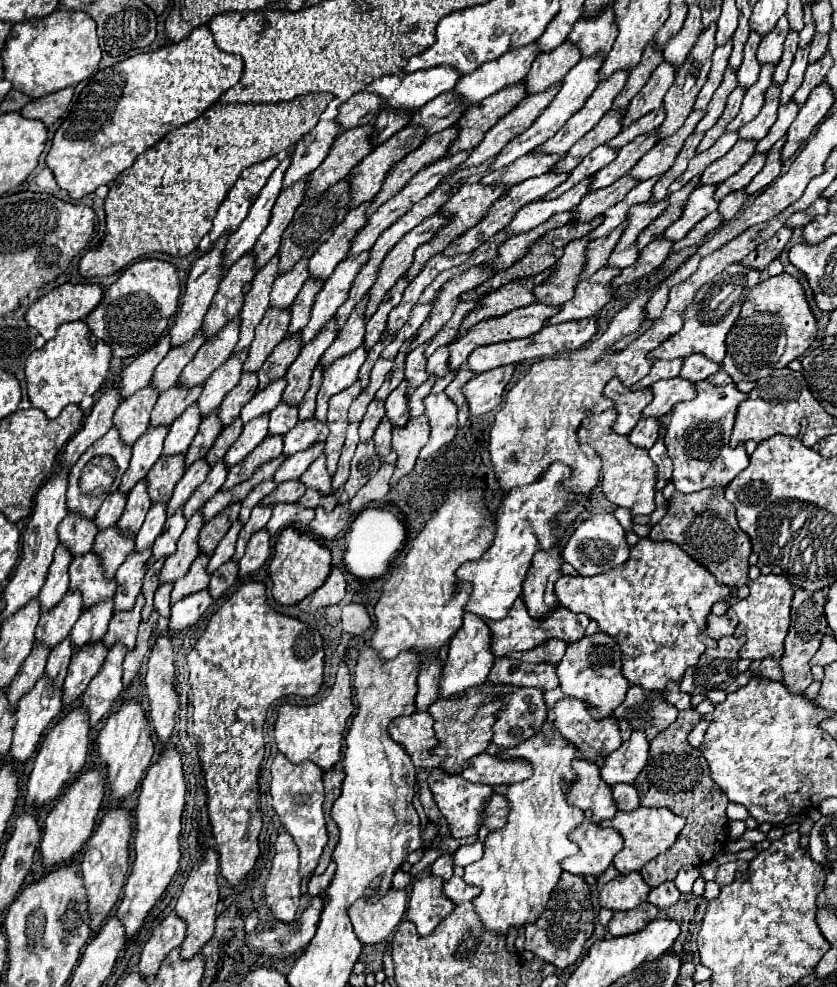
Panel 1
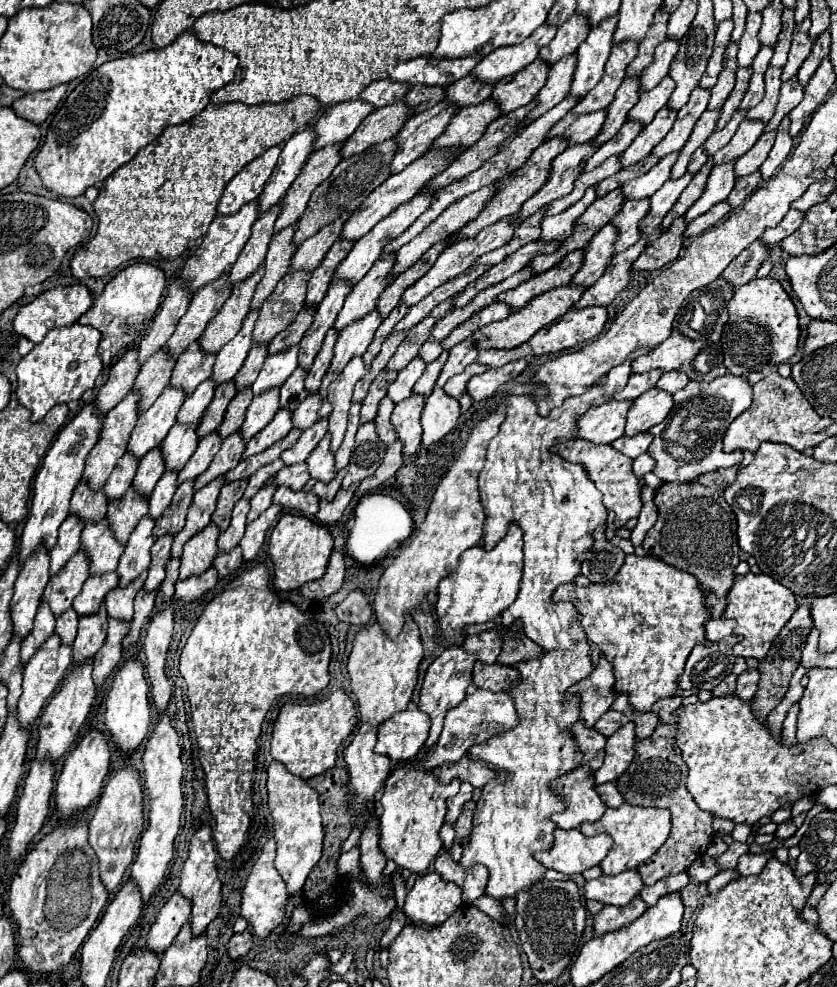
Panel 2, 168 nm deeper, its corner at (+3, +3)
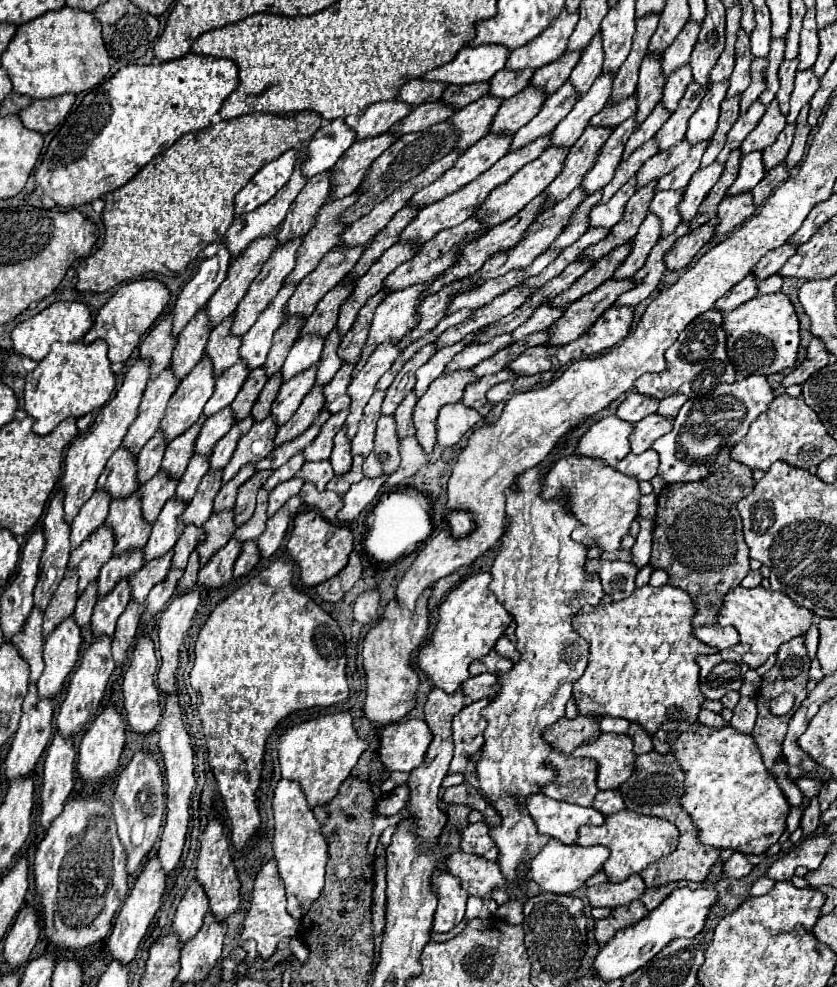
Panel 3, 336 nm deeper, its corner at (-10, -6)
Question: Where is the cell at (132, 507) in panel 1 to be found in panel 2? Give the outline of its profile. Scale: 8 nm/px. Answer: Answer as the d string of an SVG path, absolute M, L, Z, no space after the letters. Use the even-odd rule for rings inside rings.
M152 449L140 459L136 477L132 481L132 489L142 497L150 497L158 479L162 477L162 473L164 473L164 461L160 461L160 453L156 453L156 449Z

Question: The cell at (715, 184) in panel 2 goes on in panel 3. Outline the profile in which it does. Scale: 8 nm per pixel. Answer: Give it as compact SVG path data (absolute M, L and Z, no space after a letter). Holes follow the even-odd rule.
M751 152L745 154L741 160L741 168L739 168L739 176L733 182L733 186L729 188L727 194L737 194L737 192L745 192L745 190L753 190L765 176L765 166L763 166L763 158L761 152Z

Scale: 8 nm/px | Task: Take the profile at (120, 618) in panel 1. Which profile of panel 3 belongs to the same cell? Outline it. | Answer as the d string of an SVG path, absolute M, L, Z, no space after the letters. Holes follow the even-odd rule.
M169 550L167 554L147 562L141 570L137 570L135 574L131 574L129 584L131 584L131 598L135 598L137 602L145 602L149 590L161 582L165 578L165 574L169 572L171 566L171 558L173 558L173 550Z

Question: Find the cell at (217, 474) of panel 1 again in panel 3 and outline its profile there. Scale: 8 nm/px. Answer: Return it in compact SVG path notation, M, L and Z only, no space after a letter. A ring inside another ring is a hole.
M267 416L261 422L255 422L253 428L239 440L239 446L231 458L231 462L225 466L223 472L223 482L231 480L241 466L249 462L259 462L263 460L271 450L273 450L273 440L279 430L279 426L273 422L273 416Z

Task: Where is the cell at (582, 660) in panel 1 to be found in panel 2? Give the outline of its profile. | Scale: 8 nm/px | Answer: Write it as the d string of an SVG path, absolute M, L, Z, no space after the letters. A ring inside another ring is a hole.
M600 655L598 665L594 667L592 675L570 689L570 693L580 693L582 697L580 719L588 727L592 727L610 709L616 697L614 683L616 683L616 677L614 677L612 665L606 661L606 657Z

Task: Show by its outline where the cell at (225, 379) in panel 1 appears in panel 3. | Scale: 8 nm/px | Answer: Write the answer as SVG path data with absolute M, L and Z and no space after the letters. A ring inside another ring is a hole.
M285 284L279 290L279 294L271 300L271 304L259 314L253 328L243 336L243 344L241 344L239 352L241 352L241 358L247 360L249 368L257 368L257 366L265 364L273 334L285 320L285 306L287 306L289 298L293 296L295 288L297 288L297 284Z

